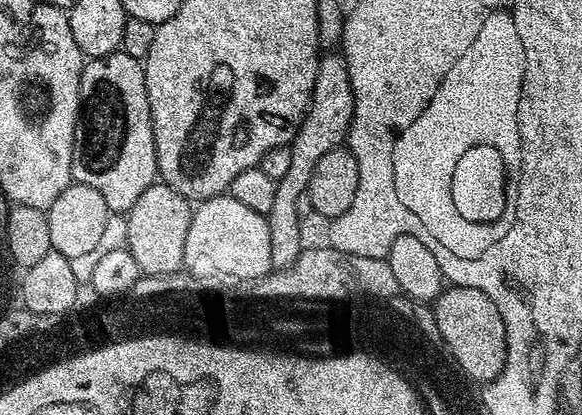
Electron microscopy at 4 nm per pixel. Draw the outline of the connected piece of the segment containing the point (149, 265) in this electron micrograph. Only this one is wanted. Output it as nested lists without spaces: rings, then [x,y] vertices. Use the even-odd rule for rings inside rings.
[[[158,180],[153,186],[144,188],[140,200],[136,200],[136,204],[132,204],[125,215],[125,247],[132,252],[142,274],[177,274],[183,269],[184,240],[188,240],[191,213],[190,199],[180,196],[180,192],[176,192],[165,182]]]

